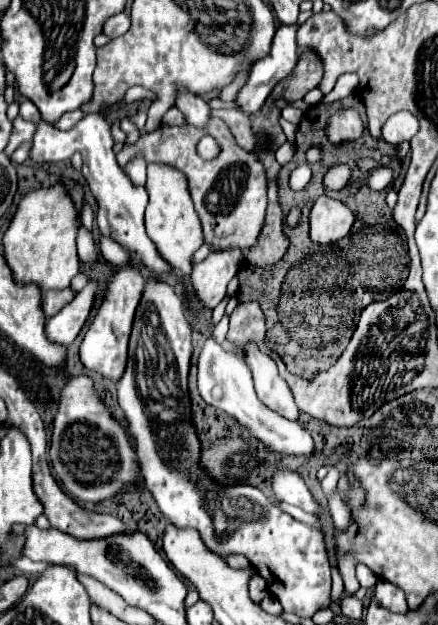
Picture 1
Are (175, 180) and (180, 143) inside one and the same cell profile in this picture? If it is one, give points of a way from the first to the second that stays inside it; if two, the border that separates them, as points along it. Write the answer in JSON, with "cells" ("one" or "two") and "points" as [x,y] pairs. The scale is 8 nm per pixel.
{"cells":"two","points":[[148,164],[170,165],[183,172],[188,181],[188,190],[194,203],[195,211],[198,213],[202,225],[204,242]]}

